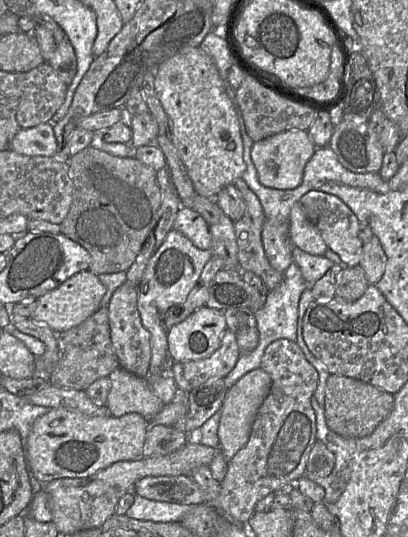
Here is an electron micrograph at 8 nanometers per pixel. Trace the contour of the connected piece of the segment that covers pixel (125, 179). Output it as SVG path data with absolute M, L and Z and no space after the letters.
M89 145L68 160L73 182L73 197L69 212L61 225L61 233L77 242L91 256L88 268L99 276L127 272L152 232L162 204L162 190L157 182L157 171L135 157L118 157Z

